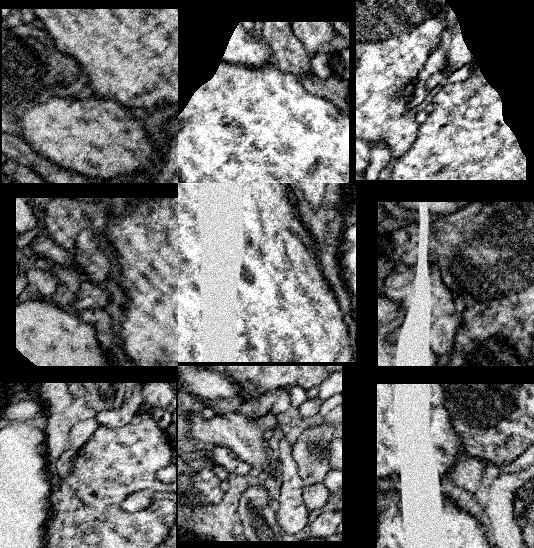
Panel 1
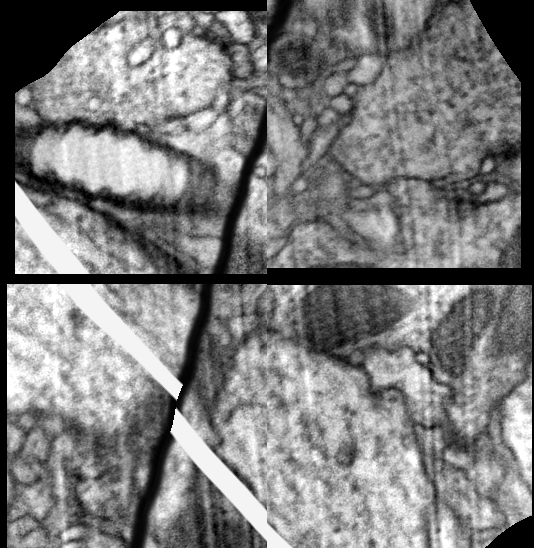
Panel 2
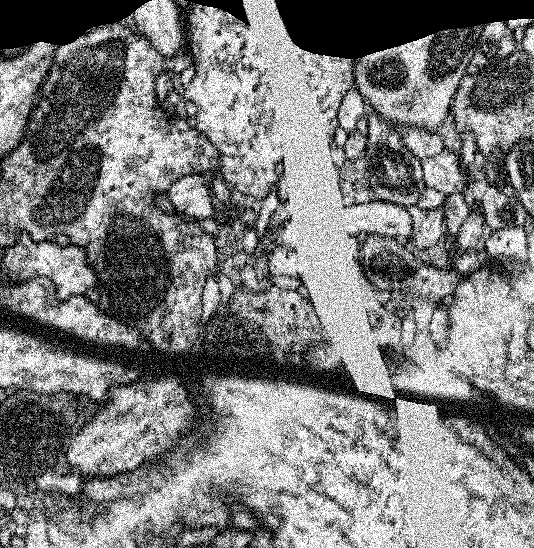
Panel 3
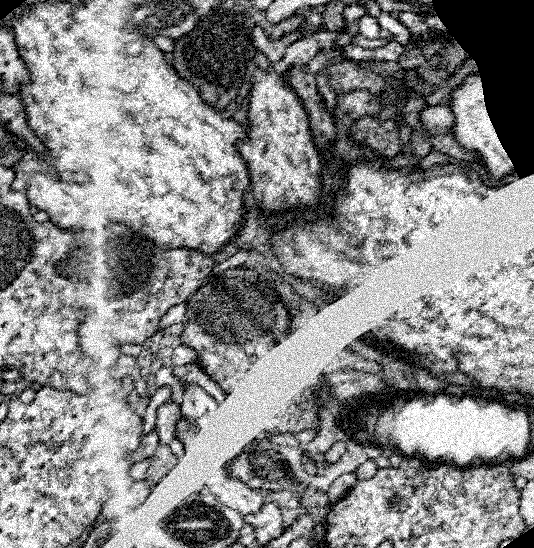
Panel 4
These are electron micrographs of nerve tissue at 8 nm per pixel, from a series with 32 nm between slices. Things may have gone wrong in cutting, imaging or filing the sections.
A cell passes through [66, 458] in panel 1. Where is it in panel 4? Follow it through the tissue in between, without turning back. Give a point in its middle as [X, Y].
[367, 471]

